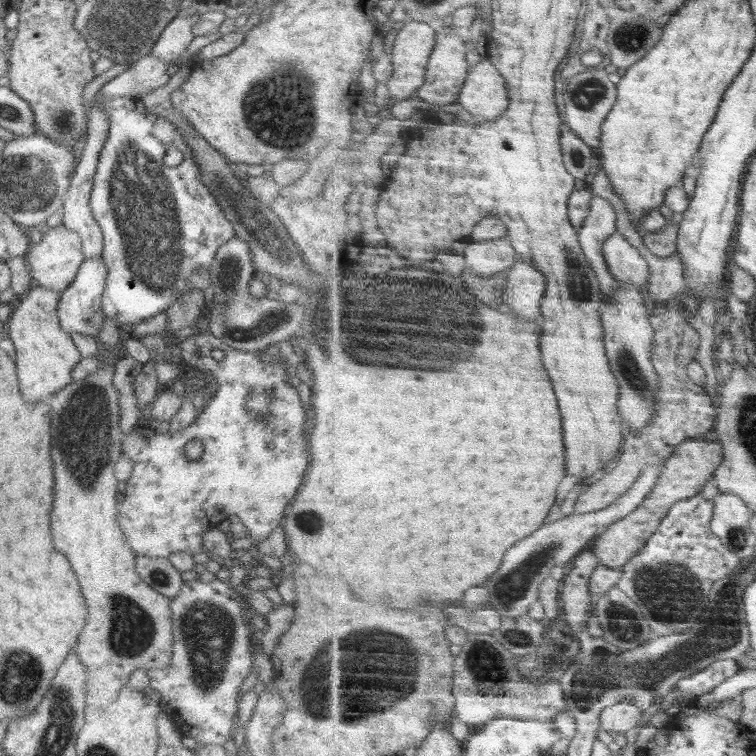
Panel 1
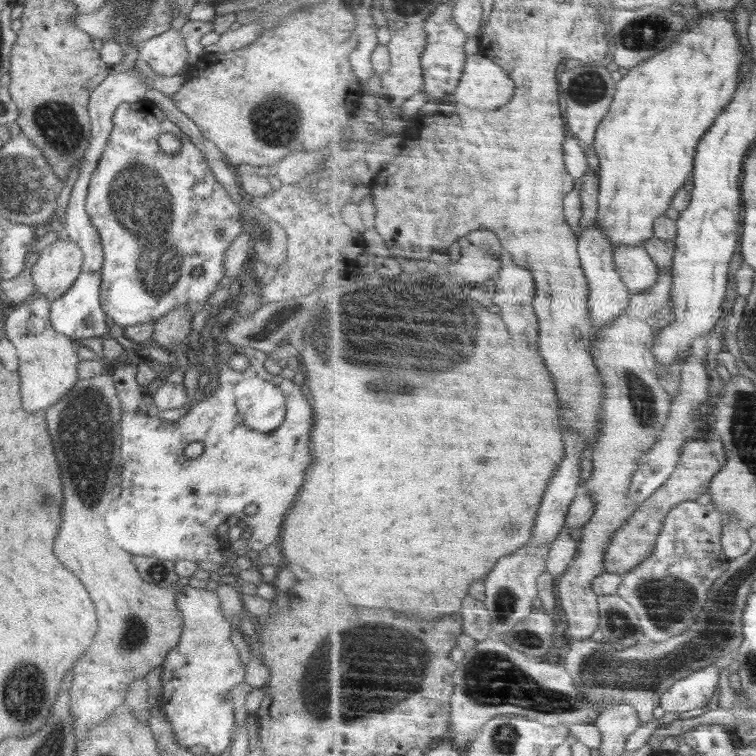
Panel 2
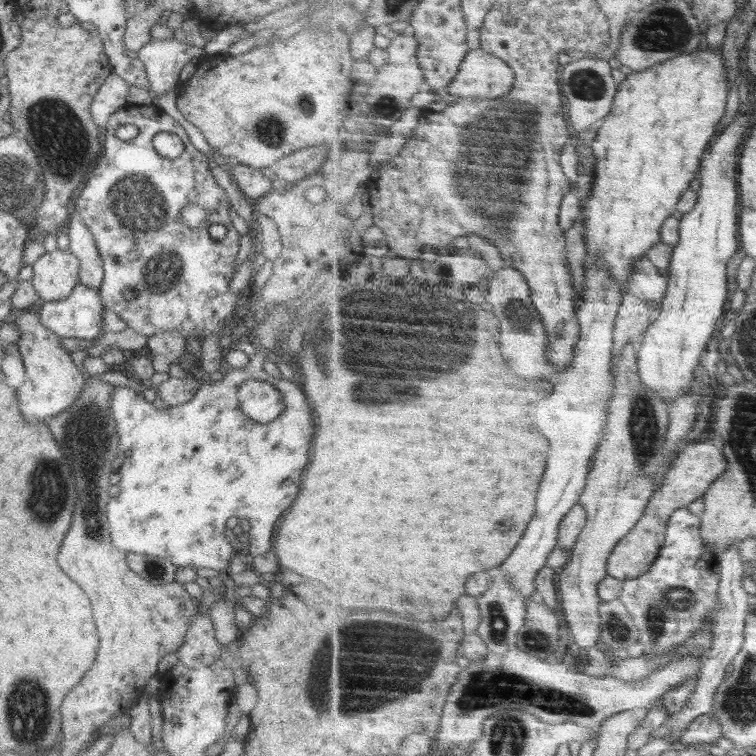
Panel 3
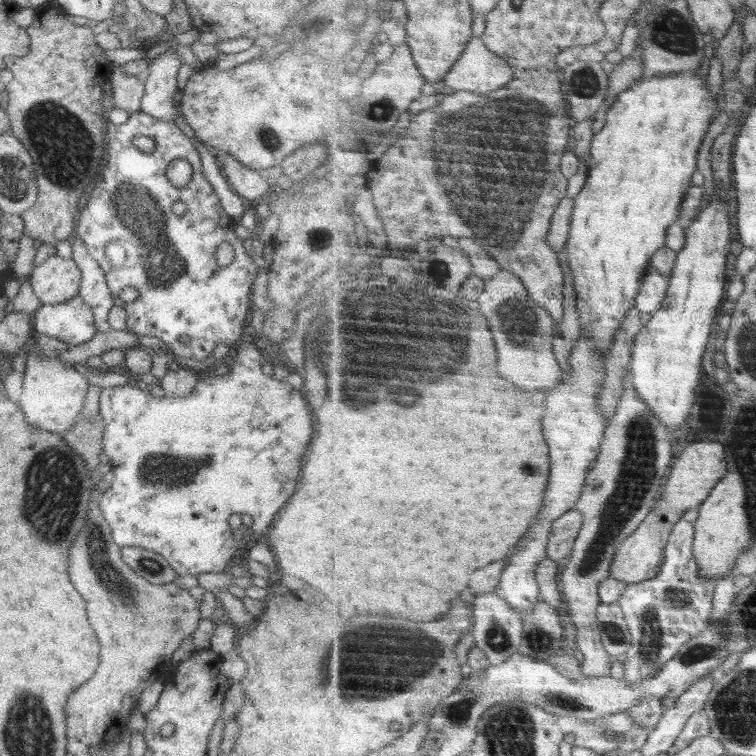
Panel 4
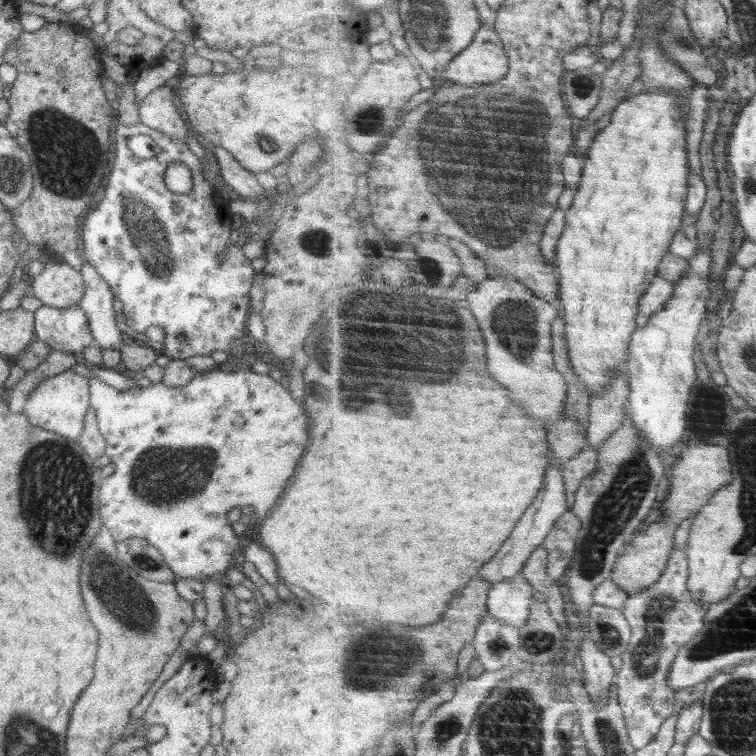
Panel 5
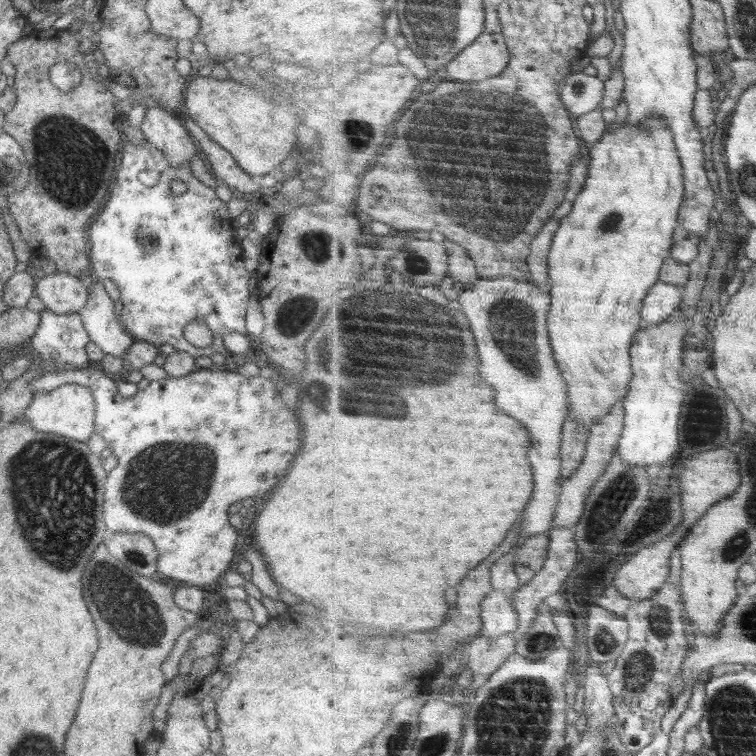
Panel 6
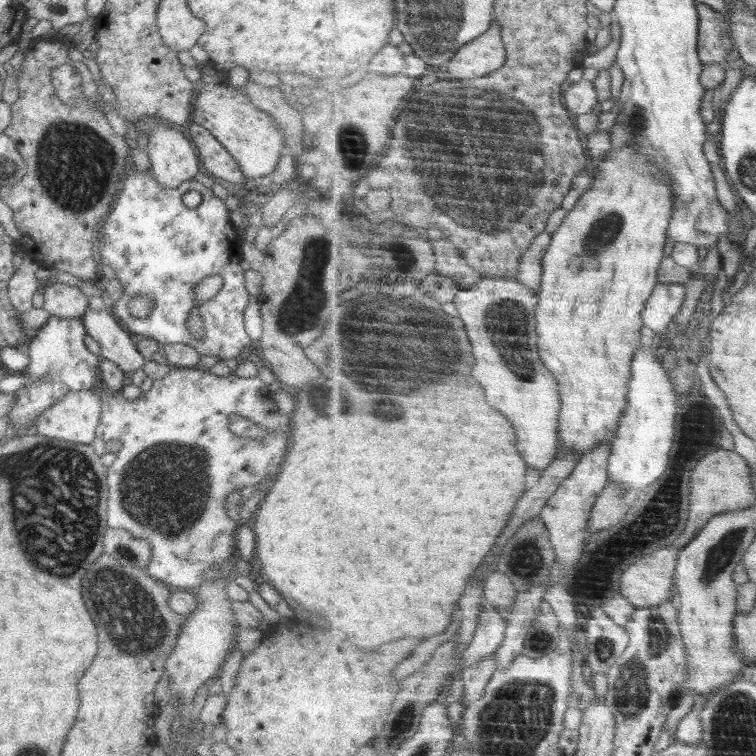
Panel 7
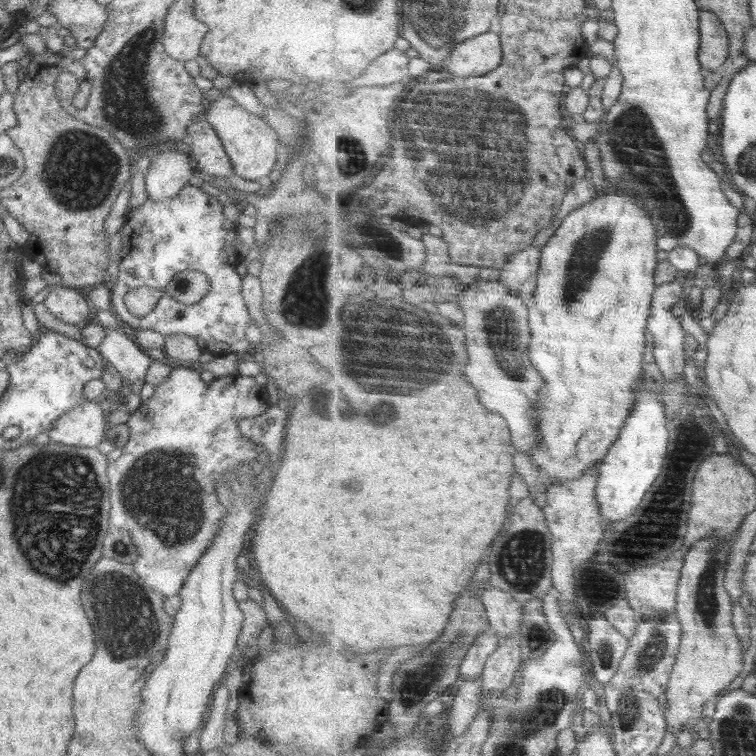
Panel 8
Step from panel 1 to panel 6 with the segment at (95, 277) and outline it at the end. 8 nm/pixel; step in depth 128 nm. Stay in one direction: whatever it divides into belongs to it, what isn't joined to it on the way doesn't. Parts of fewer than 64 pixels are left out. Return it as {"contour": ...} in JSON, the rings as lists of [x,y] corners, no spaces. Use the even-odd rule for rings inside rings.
{"contour":[[[44,309],[41,312],[38,330],[30,339],[26,347],[28,352],[34,354],[36,362],[41,364],[46,360],[53,360],[54,364],[65,369],[88,368],[89,358],[85,346],[91,341],[86,333],[78,313],[56,314]]]}

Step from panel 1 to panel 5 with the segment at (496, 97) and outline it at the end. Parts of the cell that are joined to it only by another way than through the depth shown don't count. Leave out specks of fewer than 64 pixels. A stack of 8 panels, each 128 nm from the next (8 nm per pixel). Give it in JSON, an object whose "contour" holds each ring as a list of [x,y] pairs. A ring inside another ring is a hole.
{"contour":[[[484,26],[475,41],[460,53],[441,77],[450,84],[490,84],[504,80],[510,72],[511,60],[498,32]]]}

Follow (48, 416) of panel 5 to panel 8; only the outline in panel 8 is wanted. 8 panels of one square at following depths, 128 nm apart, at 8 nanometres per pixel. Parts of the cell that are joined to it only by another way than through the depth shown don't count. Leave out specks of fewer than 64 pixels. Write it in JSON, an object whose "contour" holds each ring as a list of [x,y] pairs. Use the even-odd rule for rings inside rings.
{"contour":[[[88,400],[59,416],[46,434],[58,444],[96,447],[105,439],[106,426],[107,419],[98,400]]]}

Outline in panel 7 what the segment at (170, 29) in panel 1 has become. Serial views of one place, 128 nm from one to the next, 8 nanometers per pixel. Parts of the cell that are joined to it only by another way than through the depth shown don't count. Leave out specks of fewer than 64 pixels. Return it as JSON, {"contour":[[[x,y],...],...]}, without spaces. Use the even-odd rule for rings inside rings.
{"contour":[[[154,120],[145,125],[148,134],[147,150],[151,162],[150,170],[154,173],[156,182],[164,188],[171,191],[178,188],[182,182],[194,179],[199,174],[202,166],[199,162],[198,154],[195,152],[194,146],[190,140],[184,137],[184,134],[174,129],[172,125],[162,122],[162,120]]]}

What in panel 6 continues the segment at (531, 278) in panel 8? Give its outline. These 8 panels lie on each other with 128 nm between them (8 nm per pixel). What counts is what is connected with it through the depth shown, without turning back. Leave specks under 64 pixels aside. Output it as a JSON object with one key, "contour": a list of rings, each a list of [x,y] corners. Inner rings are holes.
{"contour":[[[554,218],[548,223],[533,243],[532,255],[528,259],[528,266],[533,274],[533,283],[544,289],[549,289],[552,280],[548,259],[550,259],[555,236],[560,228],[561,220]]]}

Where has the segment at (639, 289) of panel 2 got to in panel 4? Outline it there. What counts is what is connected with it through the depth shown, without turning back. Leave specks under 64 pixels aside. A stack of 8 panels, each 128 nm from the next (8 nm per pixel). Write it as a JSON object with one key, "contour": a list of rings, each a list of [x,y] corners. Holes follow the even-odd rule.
{"contour":[[[652,265],[644,279],[643,288],[636,297],[637,309],[650,314],[658,312],[665,303],[670,285],[671,278]]]}

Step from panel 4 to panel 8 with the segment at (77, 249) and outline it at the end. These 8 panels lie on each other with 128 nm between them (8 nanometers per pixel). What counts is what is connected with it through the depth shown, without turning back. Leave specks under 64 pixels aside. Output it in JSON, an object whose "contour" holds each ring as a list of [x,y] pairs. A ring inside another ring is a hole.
{"contour":[[[106,327],[106,336],[95,352],[103,361],[108,361],[126,380],[134,383],[146,376],[151,359],[124,333]]]}

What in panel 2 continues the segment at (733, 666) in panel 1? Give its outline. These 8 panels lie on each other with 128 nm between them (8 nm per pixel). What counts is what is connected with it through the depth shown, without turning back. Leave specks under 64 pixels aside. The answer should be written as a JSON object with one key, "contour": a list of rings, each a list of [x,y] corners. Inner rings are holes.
{"contour":[[[716,665],[708,666],[674,684],[674,687],[664,694],[660,704],[665,711],[680,714],[707,706],[720,686],[720,679],[722,679],[720,668]]]}

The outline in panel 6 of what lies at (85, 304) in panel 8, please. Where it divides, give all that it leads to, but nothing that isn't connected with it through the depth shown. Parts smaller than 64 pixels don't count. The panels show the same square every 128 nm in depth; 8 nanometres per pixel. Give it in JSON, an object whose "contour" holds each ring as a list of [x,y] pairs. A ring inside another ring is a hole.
{"contour":[[[56,271],[41,279],[36,278],[35,295],[40,297],[46,309],[56,314],[78,313],[86,304],[88,287],[77,276]]]}

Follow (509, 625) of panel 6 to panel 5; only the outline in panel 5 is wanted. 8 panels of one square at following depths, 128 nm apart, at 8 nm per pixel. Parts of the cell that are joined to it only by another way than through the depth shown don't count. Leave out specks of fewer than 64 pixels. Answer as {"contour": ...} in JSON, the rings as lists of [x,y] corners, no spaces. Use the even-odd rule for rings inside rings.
{"contour":[[[522,572],[495,584],[490,593],[489,610],[503,623],[522,628],[530,620],[537,592]]]}

